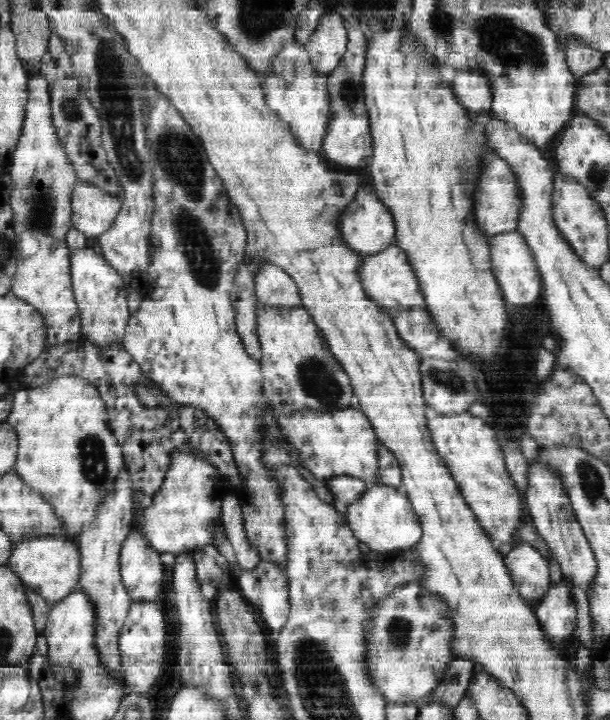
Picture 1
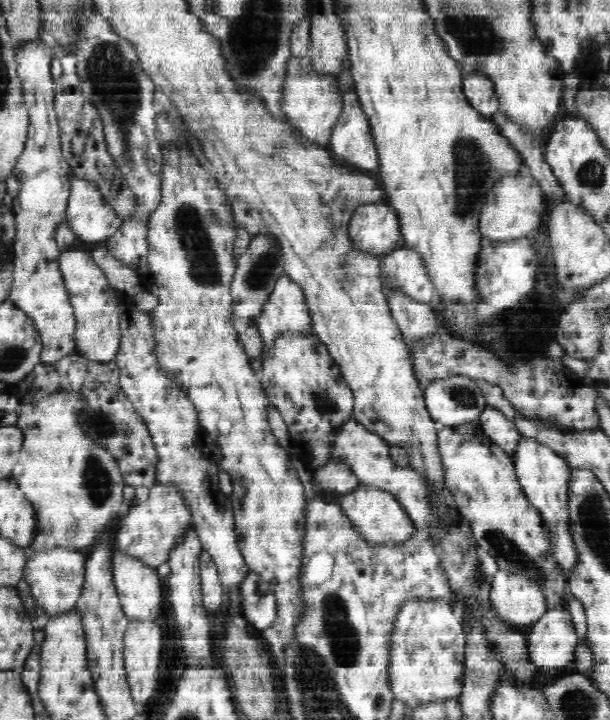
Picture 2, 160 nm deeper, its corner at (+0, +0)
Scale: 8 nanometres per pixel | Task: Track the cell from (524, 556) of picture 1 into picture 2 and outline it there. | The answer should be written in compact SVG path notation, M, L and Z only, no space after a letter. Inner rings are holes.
M498 570L495 573L487 599L505 624L520 628L531 628L547 610L539 582L526 576L514 576L512 572Z

